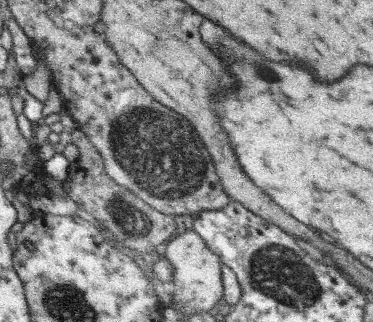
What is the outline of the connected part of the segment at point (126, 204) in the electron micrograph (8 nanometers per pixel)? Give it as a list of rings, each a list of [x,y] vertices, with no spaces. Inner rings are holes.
[[[82,129],[69,130],[71,142],[80,148],[81,158],[71,166],[67,178],[63,181],[66,194],[86,212],[98,221],[104,222],[122,242],[122,246],[136,250],[138,253],[160,252],[165,243],[177,235],[174,215],[164,214],[144,202],[138,194],[128,187],[110,178],[105,170],[105,163],[98,148],[94,148],[88,134]]]

